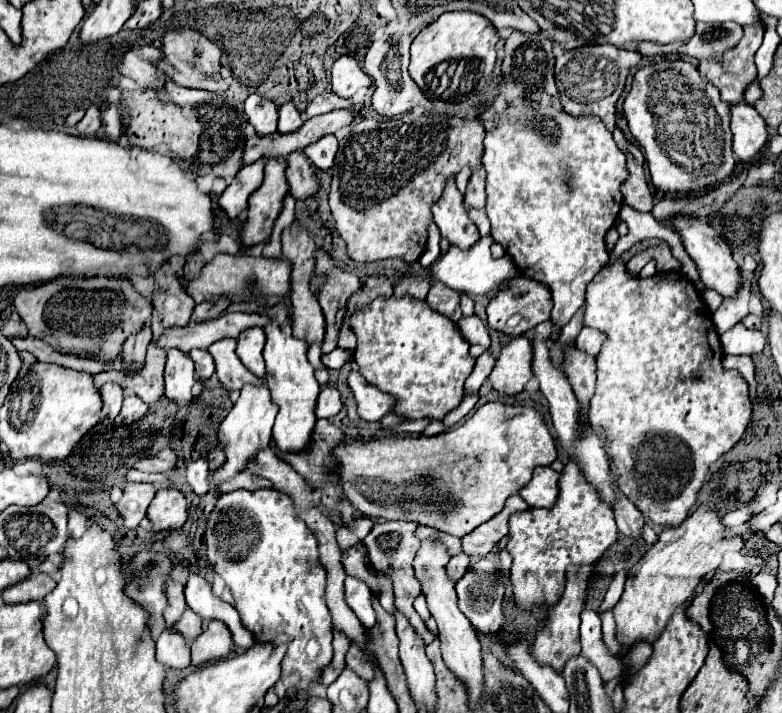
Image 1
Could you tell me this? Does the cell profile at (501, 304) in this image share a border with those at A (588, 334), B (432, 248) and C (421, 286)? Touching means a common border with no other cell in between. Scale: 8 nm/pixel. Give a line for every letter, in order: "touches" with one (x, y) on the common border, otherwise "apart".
A: apart
B: apart
C: apart

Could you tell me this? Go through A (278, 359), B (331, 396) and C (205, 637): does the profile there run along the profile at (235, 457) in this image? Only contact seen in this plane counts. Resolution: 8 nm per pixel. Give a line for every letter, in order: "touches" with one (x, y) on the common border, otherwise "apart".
A: touches (277, 409)
B: apart
C: apart

